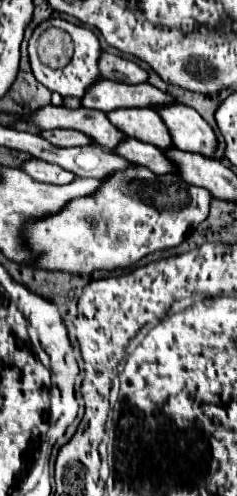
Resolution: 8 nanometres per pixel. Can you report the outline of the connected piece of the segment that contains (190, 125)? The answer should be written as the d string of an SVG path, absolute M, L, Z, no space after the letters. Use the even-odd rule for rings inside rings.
M181 102L175 104L161 104L153 108L159 118L169 128L169 134L177 148L183 148L187 152L199 152L213 158L215 152L215 132L213 128L199 116L197 110L191 106L185 106Z

